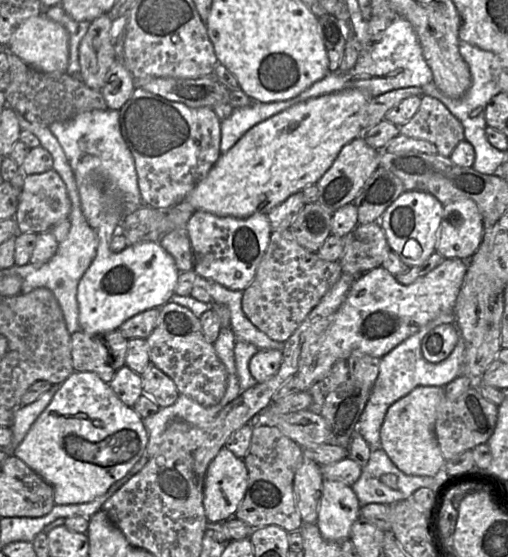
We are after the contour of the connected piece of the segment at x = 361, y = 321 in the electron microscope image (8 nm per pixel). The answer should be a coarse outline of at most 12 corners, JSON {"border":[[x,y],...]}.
{"border":[[467,261],[404,285],[359,276],[294,376],[296,392],[353,351],[382,358],[454,308]]}

